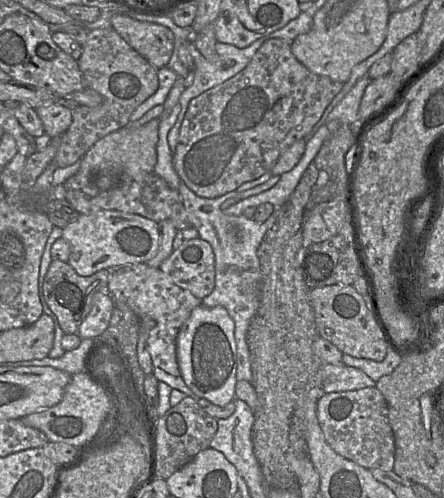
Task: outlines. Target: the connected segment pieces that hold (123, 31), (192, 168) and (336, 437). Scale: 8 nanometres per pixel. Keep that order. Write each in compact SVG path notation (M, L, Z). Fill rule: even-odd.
M114 14L111 27L157 70L167 66L174 47L174 35L170 29L124 14Z
M266 41L247 66L227 81L193 98L187 108L173 152L173 166L186 186L203 198L217 198L270 172L281 153L303 139L320 120L343 84L309 71L291 52L292 41Z
M376 387L324 393L318 401L317 418L325 440L336 453L366 469L393 470L394 434L387 402Z

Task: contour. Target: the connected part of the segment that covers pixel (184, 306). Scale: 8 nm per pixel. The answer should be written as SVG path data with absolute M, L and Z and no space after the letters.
M145 262L110 269L107 288L113 300L113 307L129 307L140 320L144 318L154 320L155 326L149 333L147 343L155 378L168 384L172 389L195 398L196 401L200 399L187 387L181 376L176 357L176 338L181 326L192 310L202 304L202 300L177 286L160 268L151 267Z

